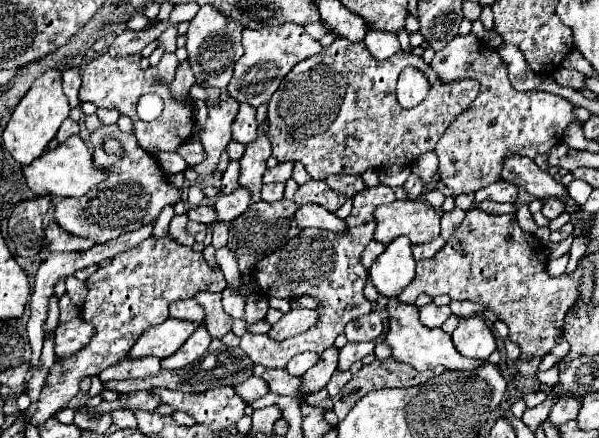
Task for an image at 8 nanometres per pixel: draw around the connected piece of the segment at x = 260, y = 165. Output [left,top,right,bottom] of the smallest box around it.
[240,132,270,204]

